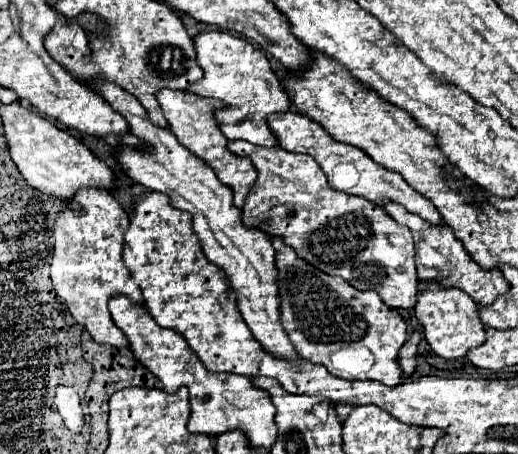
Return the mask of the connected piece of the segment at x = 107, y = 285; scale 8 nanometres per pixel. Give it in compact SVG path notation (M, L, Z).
M84 188L84 192L76 192L72 204L60 212L54 226L52 284L74 320L82 324L98 344L110 344L112 348L128 348L128 340L112 322L108 300L126 296L142 304L142 292L122 260L122 244L128 226L128 214L104 188Z

